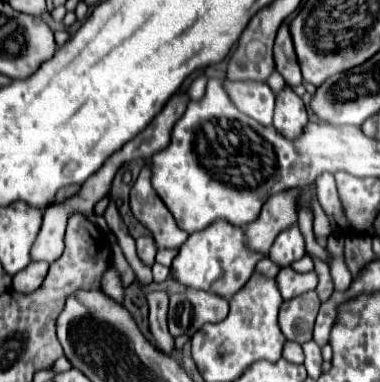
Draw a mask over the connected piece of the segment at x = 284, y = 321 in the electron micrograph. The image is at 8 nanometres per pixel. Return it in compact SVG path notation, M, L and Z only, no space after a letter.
M315 291L293 297L281 305L279 311L279 327L285 333L287 341L307 343L313 339L313 325L319 313L319 297Z

